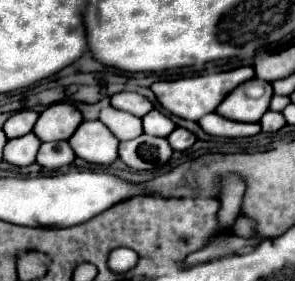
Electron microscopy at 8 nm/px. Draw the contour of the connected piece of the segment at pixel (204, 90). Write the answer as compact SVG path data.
M241 66L229 72L219 72L219 74L211 74L211 76L197 76L197 78L179 78L179 80L159 80L155 84L151 84L153 94L157 96L157 100L161 102L161 106L165 110L169 110L171 114L185 118L185 120L199 120L201 116L215 112L215 108L223 102L223 98L233 92L239 84L251 80L255 76L251 66Z

